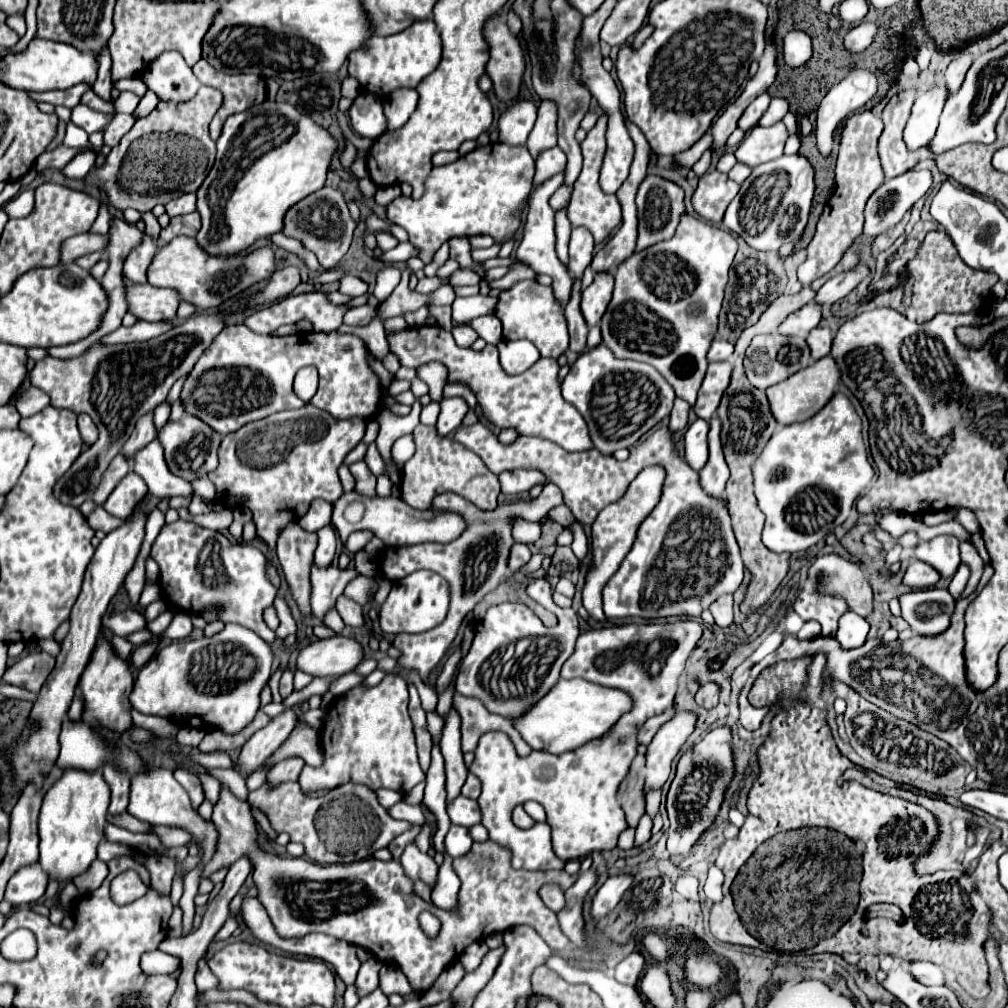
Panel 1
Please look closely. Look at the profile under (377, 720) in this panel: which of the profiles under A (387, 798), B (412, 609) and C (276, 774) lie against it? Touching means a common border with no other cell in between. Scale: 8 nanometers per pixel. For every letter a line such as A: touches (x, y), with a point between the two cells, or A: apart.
A: touches (389, 789)
B: apart
C: touches (299, 772)

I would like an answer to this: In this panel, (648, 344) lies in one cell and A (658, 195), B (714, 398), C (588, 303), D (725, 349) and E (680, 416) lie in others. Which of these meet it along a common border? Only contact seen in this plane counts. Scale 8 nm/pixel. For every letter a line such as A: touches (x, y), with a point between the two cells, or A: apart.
A: touches (664, 240)
B: touches (701, 385)
C: touches (610, 300)
D: touches (708, 350)
E: touches (684, 400)

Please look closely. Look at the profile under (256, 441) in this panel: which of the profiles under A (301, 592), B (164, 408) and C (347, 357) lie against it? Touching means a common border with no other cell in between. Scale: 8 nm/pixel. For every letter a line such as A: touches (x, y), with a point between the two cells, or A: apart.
A: touches (281, 529)
B: apart
C: touches (262, 418)

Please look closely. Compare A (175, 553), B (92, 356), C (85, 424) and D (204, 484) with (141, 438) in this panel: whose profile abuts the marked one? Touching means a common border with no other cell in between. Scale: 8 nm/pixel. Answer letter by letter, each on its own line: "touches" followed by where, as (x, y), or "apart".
A: apart
B: touches (134, 428)
C: apart
D: apart

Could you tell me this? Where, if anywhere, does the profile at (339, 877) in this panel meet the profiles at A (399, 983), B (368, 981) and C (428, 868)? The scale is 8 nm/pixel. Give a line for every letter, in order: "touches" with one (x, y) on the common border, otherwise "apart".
A: touches (404, 975)
B: touches (378, 959)
C: touches (405, 871)

